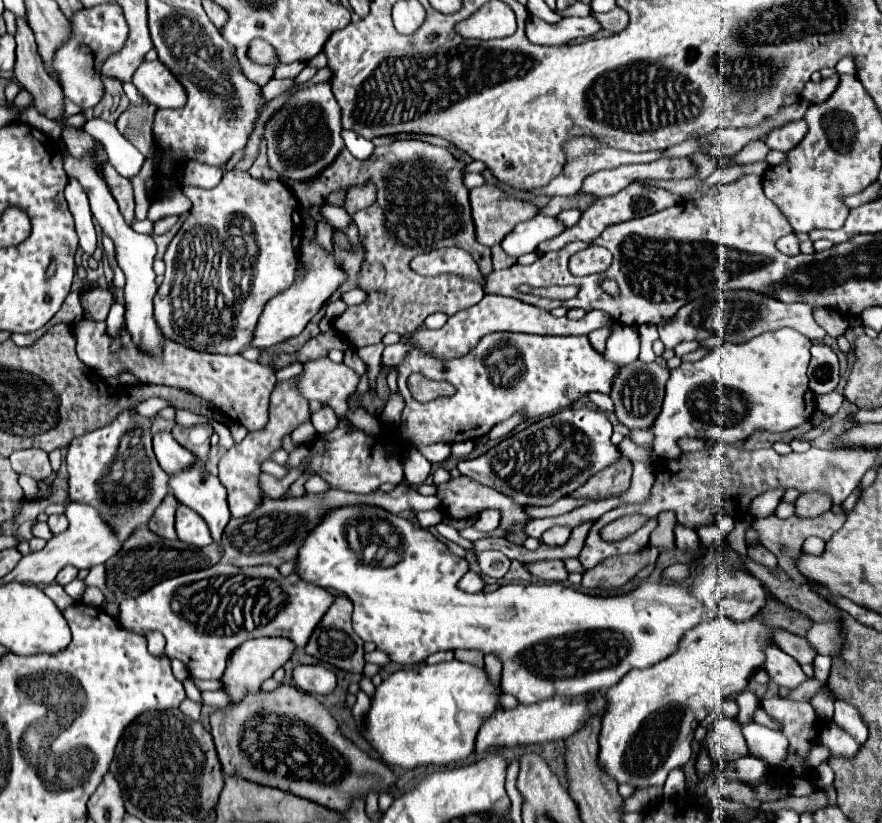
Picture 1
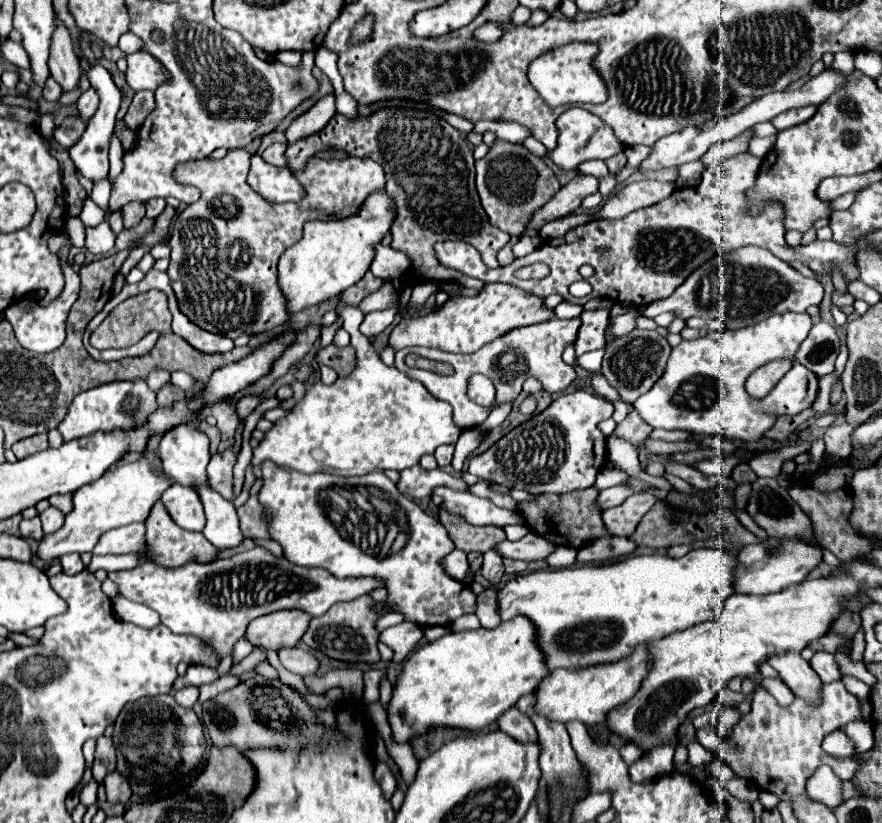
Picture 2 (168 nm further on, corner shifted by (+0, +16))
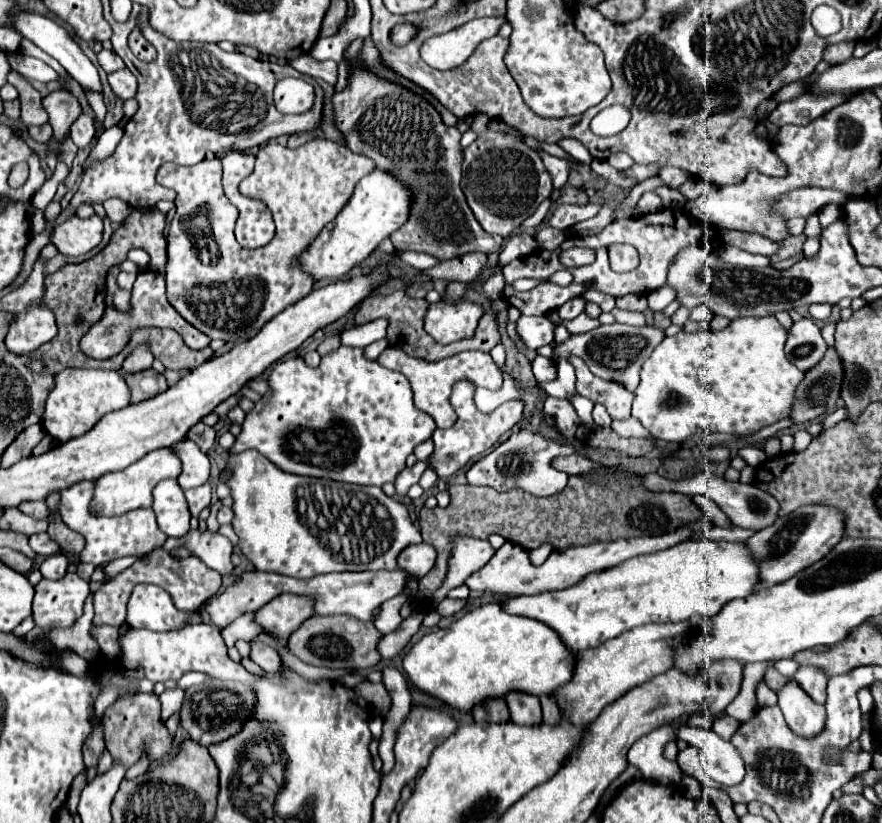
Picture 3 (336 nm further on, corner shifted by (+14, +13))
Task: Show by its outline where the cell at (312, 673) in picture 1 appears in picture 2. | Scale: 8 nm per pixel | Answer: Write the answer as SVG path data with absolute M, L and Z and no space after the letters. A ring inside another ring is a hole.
M281 648L279 660L289 672L295 672L301 676L315 674L319 668L319 662L309 652L303 652L301 648Z

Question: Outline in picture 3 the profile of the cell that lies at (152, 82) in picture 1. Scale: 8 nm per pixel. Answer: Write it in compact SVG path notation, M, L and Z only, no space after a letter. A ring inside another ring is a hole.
M121 69L121 71L115 71L111 73L109 77L109 85L113 89L113 93L119 97L119 99L131 99L135 97L137 93L137 79L135 75L129 71L129 69Z

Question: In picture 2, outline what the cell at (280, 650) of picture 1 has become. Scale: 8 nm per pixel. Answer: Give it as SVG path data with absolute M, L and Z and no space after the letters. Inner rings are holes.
M281 610L255 618L245 636L253 646L279 650L283 646L295 646L307 632L311 616L303 610Z

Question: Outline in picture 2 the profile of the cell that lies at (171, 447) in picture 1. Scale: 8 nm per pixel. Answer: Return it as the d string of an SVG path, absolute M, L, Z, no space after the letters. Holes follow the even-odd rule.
M179 426L179 428L173 428L171 432L167 432L161 442L159 442L159 456L163 460L163 470L175 478L175 482L183 484L183 486L201 486L207 482L207 464L211 460L209 456L209 438L197 430L195 426Z

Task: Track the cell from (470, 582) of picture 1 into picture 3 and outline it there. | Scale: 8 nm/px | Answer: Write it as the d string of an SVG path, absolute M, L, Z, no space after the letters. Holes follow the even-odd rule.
M419 543L419 545L411 545L407 547L401 555L399 555L399 567L403 571L409 571L409 575L421 579L427 575L427 571L433 567L437 559L437 551L435 547L427 545L427 543Z

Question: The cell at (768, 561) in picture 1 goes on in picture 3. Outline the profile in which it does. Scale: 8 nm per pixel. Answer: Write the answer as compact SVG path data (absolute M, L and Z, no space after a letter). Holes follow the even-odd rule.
M695 495L693 501L699 505L699 509L705 513L705 517L707 517L709 521L713 521L713 523L719 525L719 527L731 527L729 517L717 507L717 503L713 503L711 499L707 499L705 495Z

